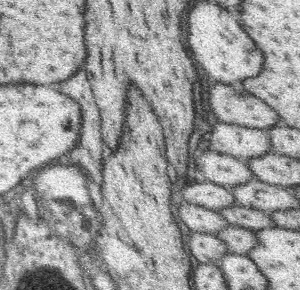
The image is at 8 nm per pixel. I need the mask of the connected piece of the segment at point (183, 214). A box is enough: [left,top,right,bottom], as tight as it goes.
[178,202,229,234]

